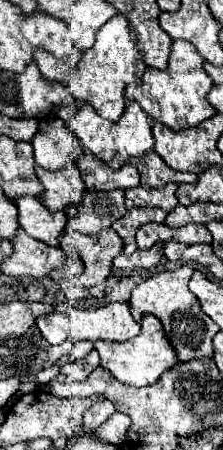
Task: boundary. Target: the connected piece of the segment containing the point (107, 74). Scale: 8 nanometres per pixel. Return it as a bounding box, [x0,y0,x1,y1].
[62,16,146,122]

